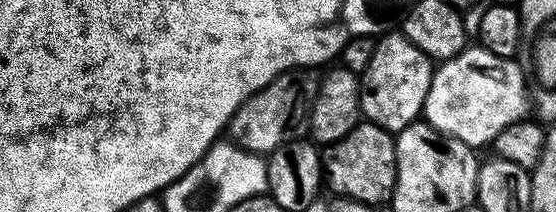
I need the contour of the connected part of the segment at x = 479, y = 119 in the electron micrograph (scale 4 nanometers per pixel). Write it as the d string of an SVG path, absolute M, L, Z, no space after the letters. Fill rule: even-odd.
M468 46L451 60L441 61L434 69L432 86L428 90L424 109L425 123L431 124L444 136L460 138L460 142L475 150L481 149L481 144L493 145L496 134L500 134L504 126L512 126L512 122L523 119L528 112L528 84L526 88L526 80L516 61L514 58L492 54L481 46Z

